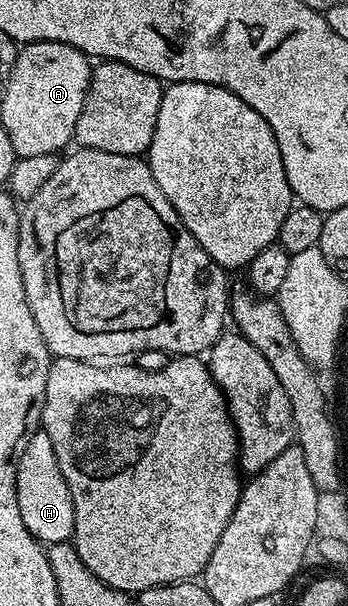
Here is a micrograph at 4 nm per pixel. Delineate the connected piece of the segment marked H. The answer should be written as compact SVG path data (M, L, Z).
M44 430L34 431L16 461L16 501L28 532L45 546L68 543L74 532L74 502L71 501L71 490L67 490L67 478L63 478L63 470L59 470L55 450L51 450L51 438L47 438Z

